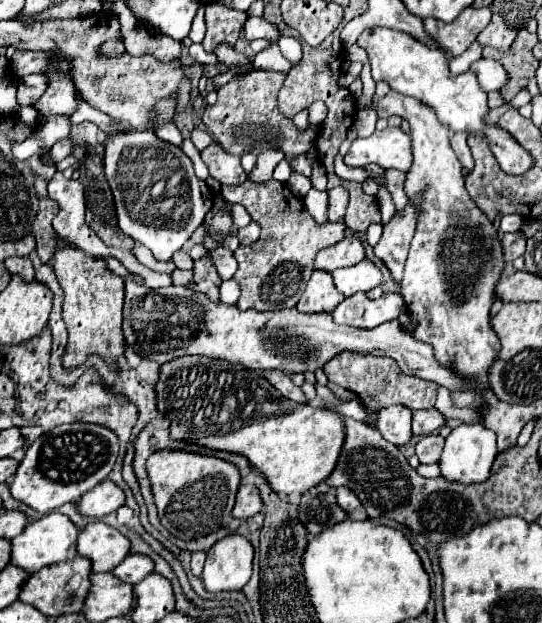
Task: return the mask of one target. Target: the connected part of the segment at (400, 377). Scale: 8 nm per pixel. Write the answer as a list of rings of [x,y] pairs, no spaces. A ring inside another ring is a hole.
[[[343,351],[335,355],[323,371],[327,373],[331,383],[337,383],[353,393],[359,395],[363,405],[367,407],[369,413],[377,413],[379,409],[399,403],[409,409],[431,409],[435,405],[435,393],[437,393],[437,383],[423,381],[419,377],[411,377],[395,365],[389,357],[375,357],[375,355],[361,355],[361,353],[351,353]]]

